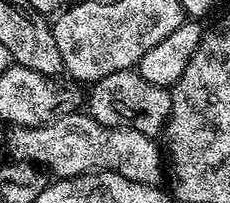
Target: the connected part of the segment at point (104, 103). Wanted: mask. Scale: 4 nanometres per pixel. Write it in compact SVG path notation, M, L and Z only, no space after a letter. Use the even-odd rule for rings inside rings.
M134 69L113 72L90 87L91 95L87 98L86 113L97 124L109 128L136 130L145 136L155 138L162 135L167 128L171 115L171 92L166 86L149 84Z

